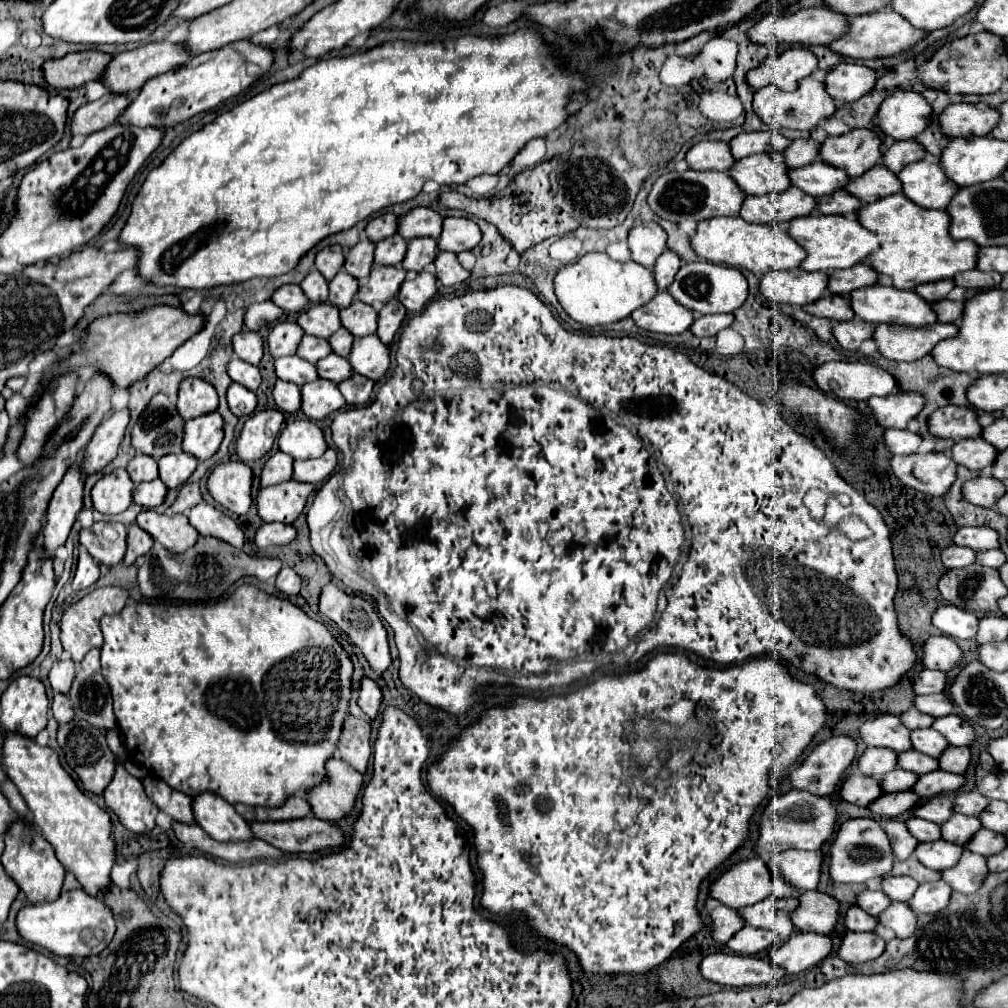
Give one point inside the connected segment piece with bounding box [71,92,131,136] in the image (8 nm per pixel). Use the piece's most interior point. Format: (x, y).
(93, 116)

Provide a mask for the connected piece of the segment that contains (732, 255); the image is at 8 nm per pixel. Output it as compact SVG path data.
M721 216L699 222L697 234L691 238L691 246L707 262L745 268L759 278L769 270L799 268L807 256L807 252L789 236L787 230L779 230L773 224L751 224L741 216Z

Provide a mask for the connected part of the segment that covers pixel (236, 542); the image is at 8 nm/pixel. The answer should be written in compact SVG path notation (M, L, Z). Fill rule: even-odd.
M207 502L197 504L189 512L189 522L199 530L201 536L217 536L219 540L225 540L235 548L243 548L245 544L243 530L235 524L235 520Z

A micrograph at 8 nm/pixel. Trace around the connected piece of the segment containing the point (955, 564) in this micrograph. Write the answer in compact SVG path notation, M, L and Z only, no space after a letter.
M949 546L941 552L941 560L947 568L965 568L969 564L975 564L977 552L963 546Z

